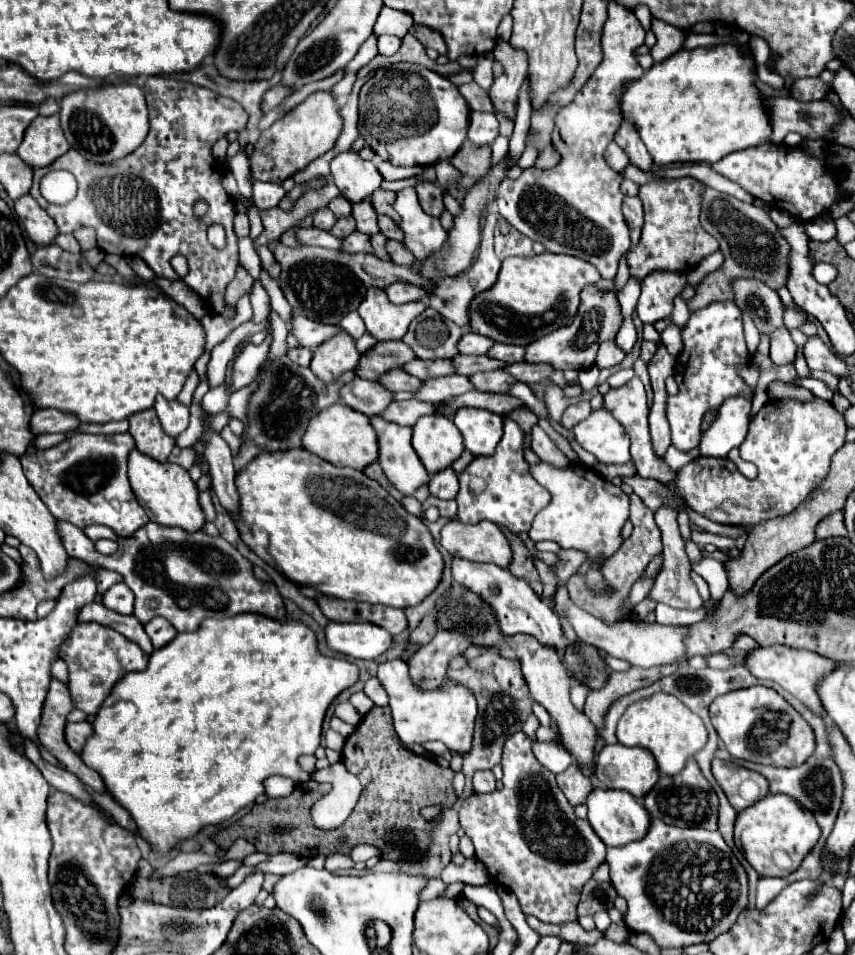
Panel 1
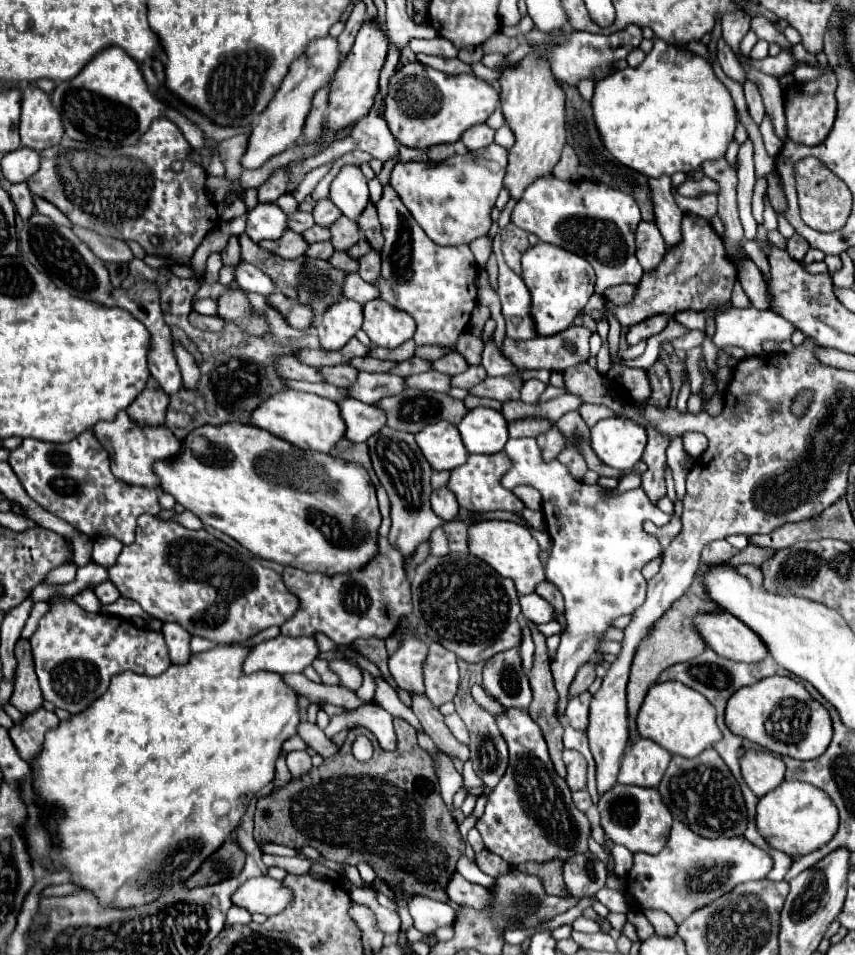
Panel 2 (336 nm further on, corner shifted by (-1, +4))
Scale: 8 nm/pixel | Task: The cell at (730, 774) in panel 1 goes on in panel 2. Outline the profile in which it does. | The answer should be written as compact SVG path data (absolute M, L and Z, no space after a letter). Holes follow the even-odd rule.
M747 750L741 758L741 774L747 786L761 798L783 782L785 762L781 756L773 756L761 750Z

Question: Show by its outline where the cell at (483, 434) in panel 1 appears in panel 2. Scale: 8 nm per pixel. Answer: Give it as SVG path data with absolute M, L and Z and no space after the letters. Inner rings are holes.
M473 408L465 414L457 426L465 448L471 454L495 454L501 452L509 440L507 422L499 410L493 408Z

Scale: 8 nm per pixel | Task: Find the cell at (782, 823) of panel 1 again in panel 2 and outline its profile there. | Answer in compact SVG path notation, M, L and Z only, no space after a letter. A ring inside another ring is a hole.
M785 780L775 790L759 798L755 820L761 836L771 846L785 854L791 854L793 858L799 858L825 846L835 836L839 826L839 812L831 798L817 786L811 786L807 782Z

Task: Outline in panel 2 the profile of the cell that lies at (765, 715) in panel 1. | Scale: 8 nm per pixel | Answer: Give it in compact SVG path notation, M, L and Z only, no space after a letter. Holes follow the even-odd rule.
M771 676L747 688L739 688L727 702L725 720L737 736L797 760L815 760L827 750L833 738L829 710L813 700L799 680L789 676Z

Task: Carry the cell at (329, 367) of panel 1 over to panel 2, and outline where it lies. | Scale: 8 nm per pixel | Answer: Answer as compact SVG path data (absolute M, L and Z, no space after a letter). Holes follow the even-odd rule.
M339 300L335 306L327 308L327 314L315 320L319 330L319 340L323 350L339 350L347 344L351 336L361 330L363 324L363 304L355 300Z

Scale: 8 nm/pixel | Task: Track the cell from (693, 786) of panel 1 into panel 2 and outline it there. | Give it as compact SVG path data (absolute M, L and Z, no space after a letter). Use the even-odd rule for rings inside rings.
M713 748L703 750L695 758L673 756L657 790L663 794L663 800L669 806L673 818L689 826L699 836L731 838L743 836L747 830L747 808L741 788L731 770L725 766L723 758Z

